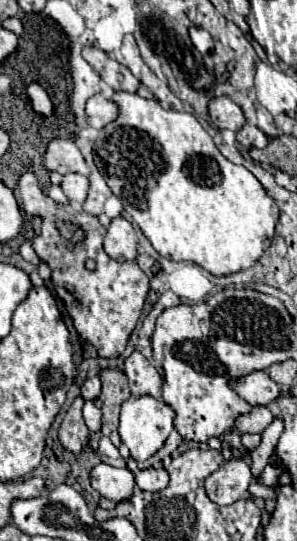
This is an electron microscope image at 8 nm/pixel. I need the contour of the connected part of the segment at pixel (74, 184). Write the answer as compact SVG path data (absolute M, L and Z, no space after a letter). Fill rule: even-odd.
M68 173L68 175L64 175L60 187L66 193L66 197L70 199L70 205L76 211L82 211L82 205L84 205L86 195L88 195L88 177L78 175L78 173Z

